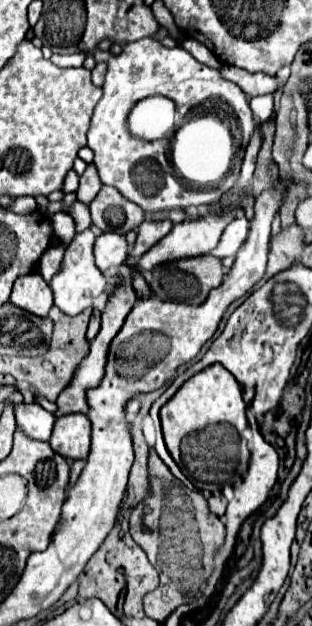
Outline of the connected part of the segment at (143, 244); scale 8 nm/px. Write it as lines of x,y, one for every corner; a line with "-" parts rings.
145,219
141,225
139,225
139,233
137,233
137,241
133,245
133,253
131,257
133,259
139,259
143,253
147,253
157,241
161,241
169,231
171,231
173,223
171,221
161,221
161,223
155,223
155,221
149,221

